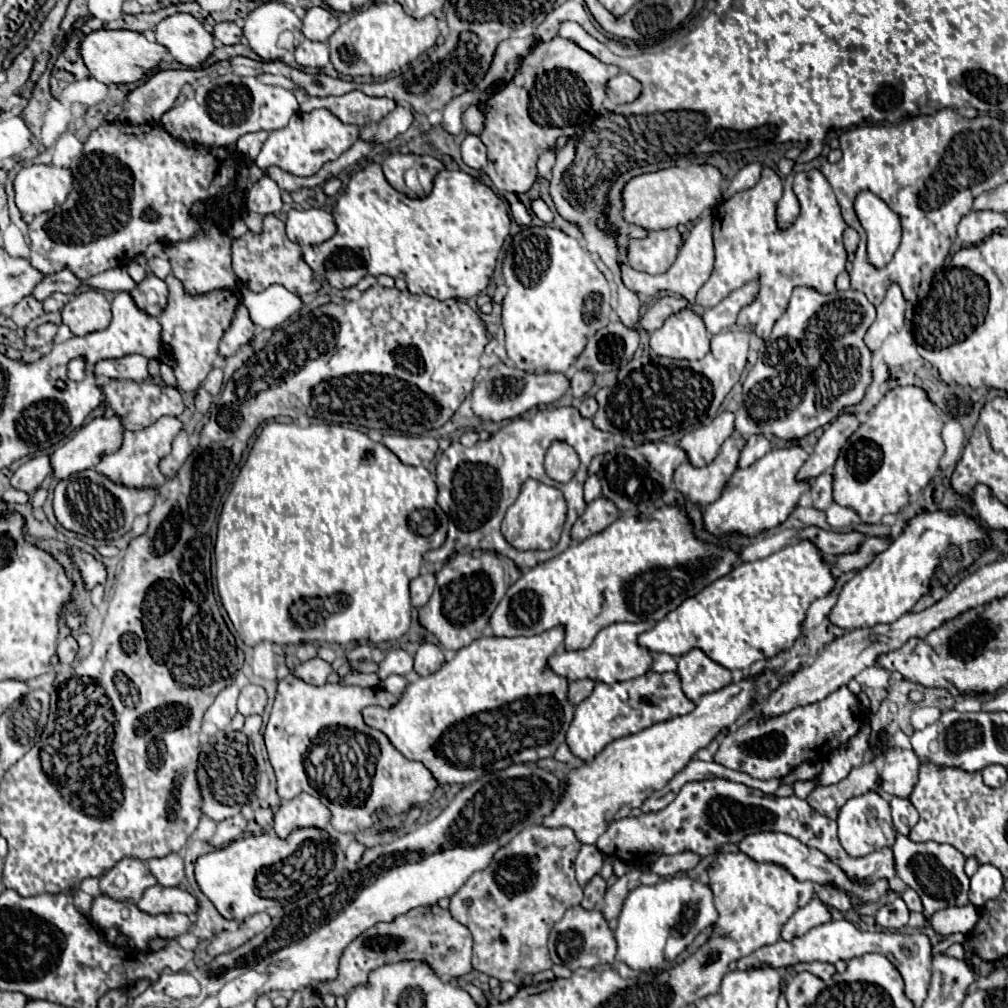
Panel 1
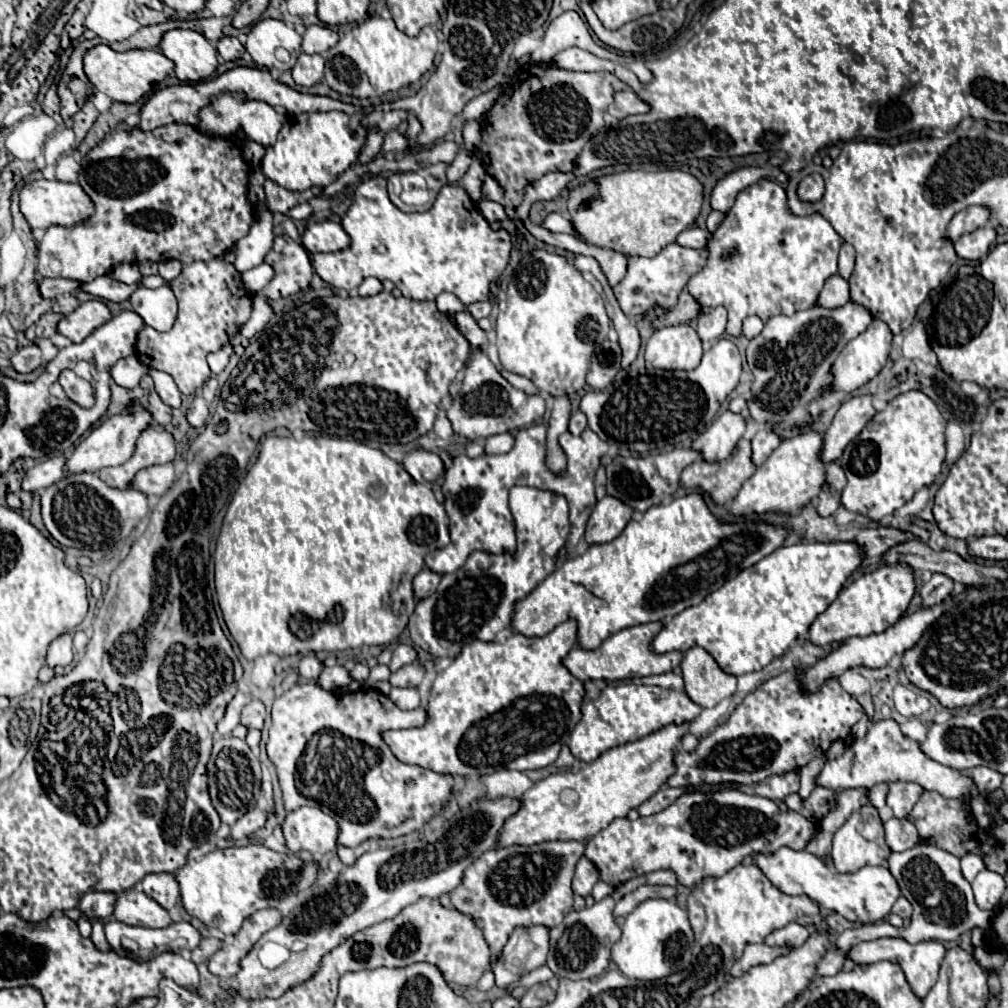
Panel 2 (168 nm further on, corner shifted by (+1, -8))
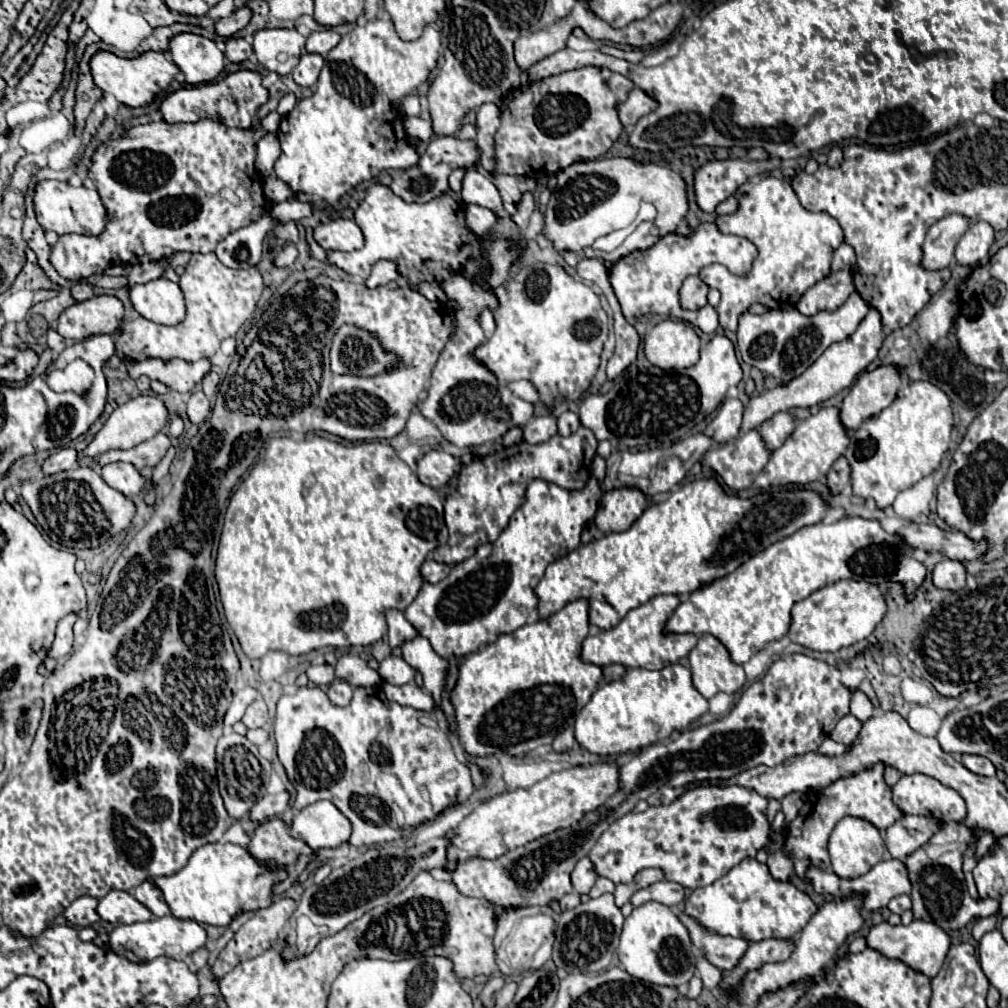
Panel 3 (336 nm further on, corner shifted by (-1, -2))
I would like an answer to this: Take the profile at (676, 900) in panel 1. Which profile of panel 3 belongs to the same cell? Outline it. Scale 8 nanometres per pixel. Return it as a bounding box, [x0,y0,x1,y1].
[617,902,699,986]

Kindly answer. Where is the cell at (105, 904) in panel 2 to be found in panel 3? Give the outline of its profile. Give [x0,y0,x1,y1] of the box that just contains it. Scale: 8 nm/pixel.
[63,896,99,926]

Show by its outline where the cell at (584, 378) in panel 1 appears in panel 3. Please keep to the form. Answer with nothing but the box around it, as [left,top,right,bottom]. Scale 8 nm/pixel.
[523,414,557,442]

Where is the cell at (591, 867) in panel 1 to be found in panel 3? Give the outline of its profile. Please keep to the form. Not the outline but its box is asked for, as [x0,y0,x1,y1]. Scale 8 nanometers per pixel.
[571,858,597,894]

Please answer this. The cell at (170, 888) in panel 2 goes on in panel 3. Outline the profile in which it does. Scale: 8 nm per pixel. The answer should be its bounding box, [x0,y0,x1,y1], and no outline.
[131,880,171,916]

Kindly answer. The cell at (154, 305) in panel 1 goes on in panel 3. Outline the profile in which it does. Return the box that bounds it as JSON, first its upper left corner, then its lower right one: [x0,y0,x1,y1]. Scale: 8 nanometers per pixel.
[131,278,185,326]

